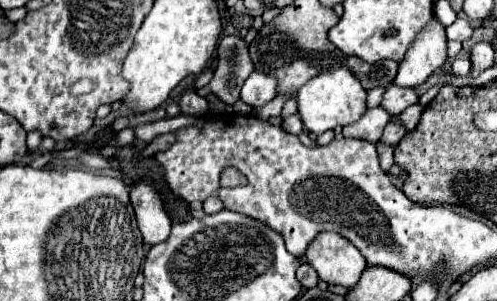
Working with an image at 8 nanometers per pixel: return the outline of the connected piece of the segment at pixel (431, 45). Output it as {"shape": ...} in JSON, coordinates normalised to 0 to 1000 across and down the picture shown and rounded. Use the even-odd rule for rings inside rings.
{"shape":[[[871,63],[819,169],[819,189],[803,216],[795,276],[803,289],[847,289],[863,249],[891,223],[899,196],[899,123],[895,90]]]}

